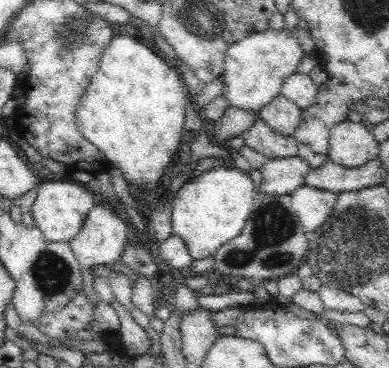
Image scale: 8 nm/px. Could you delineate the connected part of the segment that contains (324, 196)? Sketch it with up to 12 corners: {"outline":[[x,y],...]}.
{"outline":[[296,188],[291,204],[304,232],[330,218],[333,191]]}

